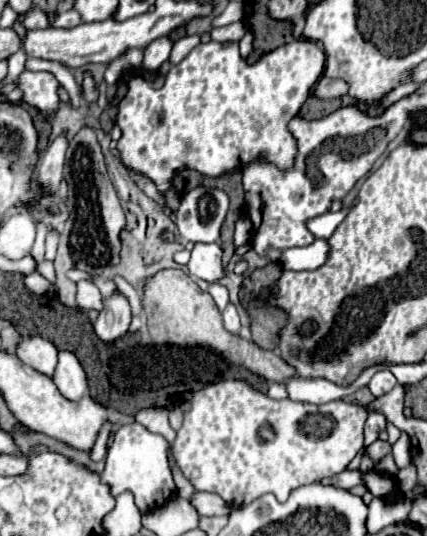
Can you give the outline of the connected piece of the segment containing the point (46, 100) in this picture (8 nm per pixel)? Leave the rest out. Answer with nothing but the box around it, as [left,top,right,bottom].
[19,72,59,118]

